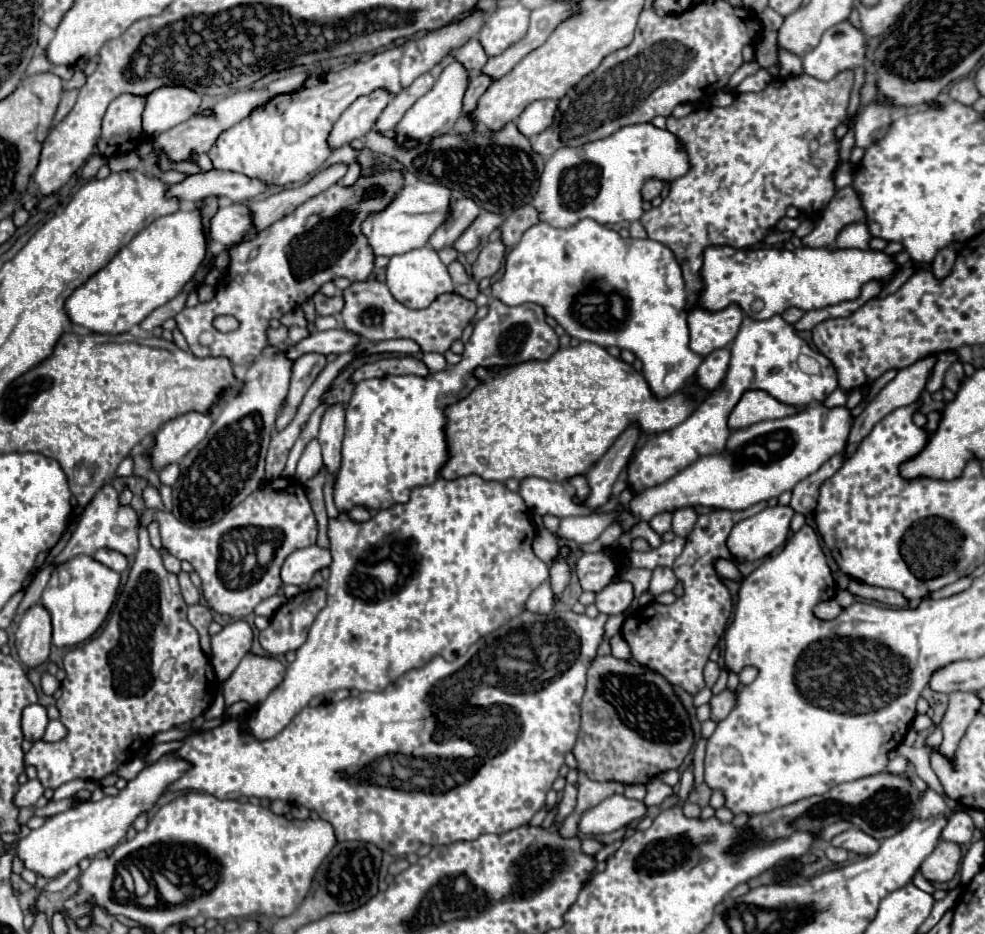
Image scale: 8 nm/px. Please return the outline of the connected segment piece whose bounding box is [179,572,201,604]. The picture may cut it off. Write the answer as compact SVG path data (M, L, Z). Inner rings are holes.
M181 572L181 574L179 574L179 584L181 584L181 594L183 594L185 602L187 602L187 604L197 604L199 598L201 598L201 594L199 594L199 590L191 584L189 574Z

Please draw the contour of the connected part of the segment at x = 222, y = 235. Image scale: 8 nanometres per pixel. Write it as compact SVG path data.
M243 204L221 206L209 224L209 238L225 246L235 244L251 228L251 212Z

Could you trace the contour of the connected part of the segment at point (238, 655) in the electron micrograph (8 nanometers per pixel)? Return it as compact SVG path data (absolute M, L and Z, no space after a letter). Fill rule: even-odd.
M245 620L229 622L223 630L211 636L211 650L213 650L213 664L217 678L223 682L231 676L237 668L241 658L251 650L253 630Z

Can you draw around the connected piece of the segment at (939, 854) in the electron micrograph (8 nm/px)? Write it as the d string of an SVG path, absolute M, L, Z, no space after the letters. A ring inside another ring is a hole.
M941 840L937 848L925 858L919 870L929 882L947 882L959 870L959 860L961 860L959 844Z

